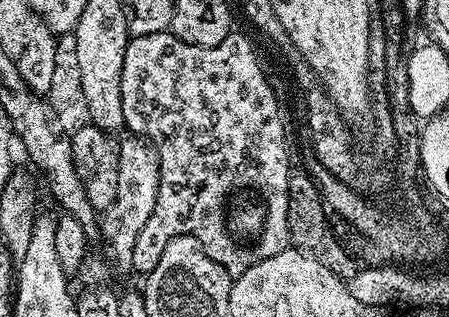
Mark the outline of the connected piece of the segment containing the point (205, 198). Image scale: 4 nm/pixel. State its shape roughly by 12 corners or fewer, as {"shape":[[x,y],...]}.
{"shape":[[131,37],[125,129],[160,188],[128,259],[192,236],[231,276],[290,246],[255,43]]}

